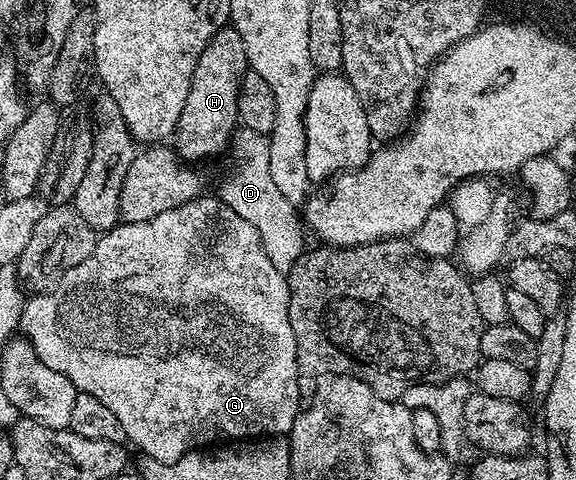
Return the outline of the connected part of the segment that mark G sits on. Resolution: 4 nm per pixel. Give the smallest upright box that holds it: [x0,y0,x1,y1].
[18,194,301,464]

